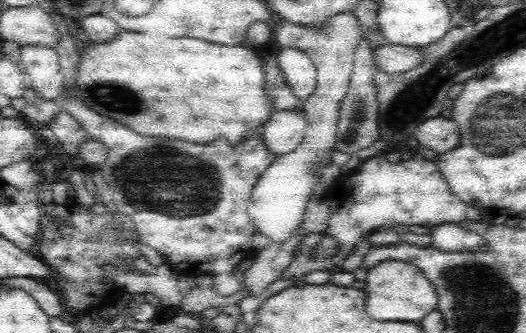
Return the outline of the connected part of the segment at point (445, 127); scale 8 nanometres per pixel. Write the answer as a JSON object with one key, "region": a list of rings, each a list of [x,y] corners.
{"region":[[[431,117],[420,122],[420,125],[417,126],[416,143],[432,149],[438,155],[454,149],[460,143],[459,127],[449,118]]]}

